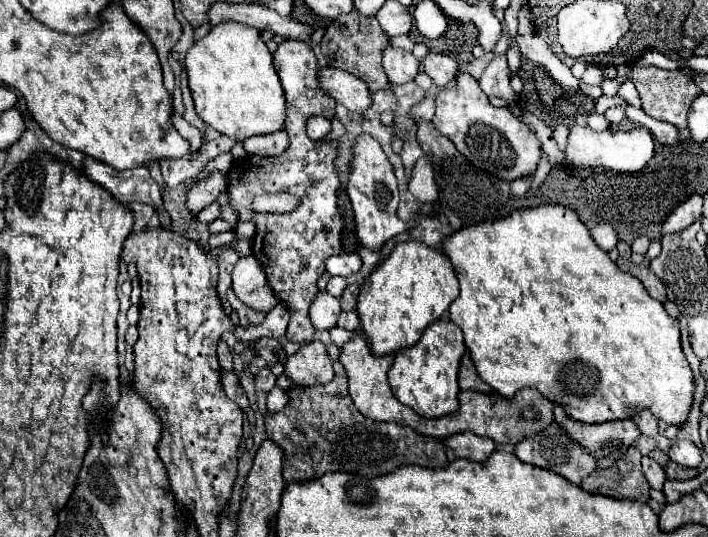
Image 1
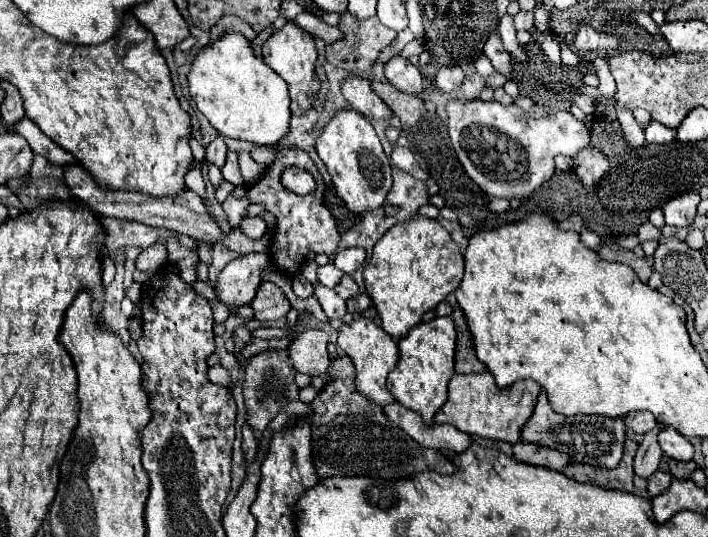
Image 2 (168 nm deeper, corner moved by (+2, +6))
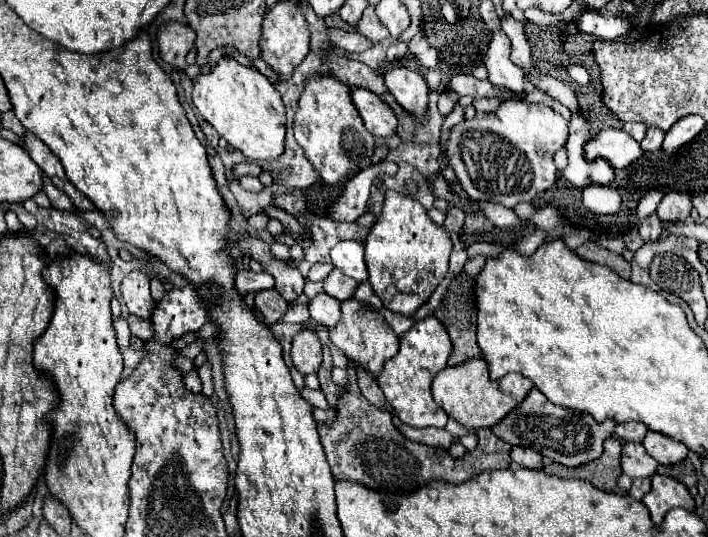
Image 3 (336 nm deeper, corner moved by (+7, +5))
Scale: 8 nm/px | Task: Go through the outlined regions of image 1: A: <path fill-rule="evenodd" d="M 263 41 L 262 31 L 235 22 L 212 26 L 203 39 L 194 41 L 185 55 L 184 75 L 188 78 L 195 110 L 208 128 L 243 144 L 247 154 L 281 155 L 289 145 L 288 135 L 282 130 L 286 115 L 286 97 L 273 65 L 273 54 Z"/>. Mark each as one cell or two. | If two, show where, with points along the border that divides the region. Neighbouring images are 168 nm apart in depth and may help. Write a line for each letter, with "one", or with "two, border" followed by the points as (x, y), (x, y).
A: two, border (281, 130), (252, 135), (241, 141)

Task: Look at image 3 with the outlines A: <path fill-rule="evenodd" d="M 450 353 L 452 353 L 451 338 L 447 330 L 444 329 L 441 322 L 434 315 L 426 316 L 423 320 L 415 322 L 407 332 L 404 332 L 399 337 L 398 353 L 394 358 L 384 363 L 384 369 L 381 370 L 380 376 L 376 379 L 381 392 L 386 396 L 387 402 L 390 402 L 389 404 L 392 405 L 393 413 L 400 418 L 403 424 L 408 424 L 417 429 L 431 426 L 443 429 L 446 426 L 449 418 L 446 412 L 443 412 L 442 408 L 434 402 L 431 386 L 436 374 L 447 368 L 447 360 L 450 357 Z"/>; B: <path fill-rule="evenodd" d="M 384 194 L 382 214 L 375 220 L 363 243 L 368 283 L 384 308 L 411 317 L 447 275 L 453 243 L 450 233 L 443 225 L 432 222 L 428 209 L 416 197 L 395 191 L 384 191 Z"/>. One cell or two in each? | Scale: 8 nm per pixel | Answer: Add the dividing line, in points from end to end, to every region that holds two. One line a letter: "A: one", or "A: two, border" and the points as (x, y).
A: one
B: one

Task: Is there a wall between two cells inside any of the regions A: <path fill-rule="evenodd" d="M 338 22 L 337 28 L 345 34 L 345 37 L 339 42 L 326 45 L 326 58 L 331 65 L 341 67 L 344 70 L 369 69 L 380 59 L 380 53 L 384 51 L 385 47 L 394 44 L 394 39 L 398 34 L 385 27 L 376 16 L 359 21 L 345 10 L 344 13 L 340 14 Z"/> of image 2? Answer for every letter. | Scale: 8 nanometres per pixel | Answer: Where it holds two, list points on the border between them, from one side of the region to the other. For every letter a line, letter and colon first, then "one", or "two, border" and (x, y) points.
A: one

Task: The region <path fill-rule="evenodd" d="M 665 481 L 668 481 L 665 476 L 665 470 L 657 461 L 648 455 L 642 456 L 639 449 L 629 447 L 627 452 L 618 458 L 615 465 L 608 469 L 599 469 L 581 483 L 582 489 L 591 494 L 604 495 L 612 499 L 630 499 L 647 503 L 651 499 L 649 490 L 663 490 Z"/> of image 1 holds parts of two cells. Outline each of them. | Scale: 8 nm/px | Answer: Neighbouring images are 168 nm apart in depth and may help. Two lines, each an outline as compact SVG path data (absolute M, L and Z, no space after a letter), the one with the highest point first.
M635 447L618 458L615 465L599 469L580 485L584 491L612 499L630 499L647 503L652 489L642 470L642 453Z
M648 455L642 456L642 470L649 482L649 486L656 490L663 490L665 481L668 481L665 476L665 470L657 461Z

